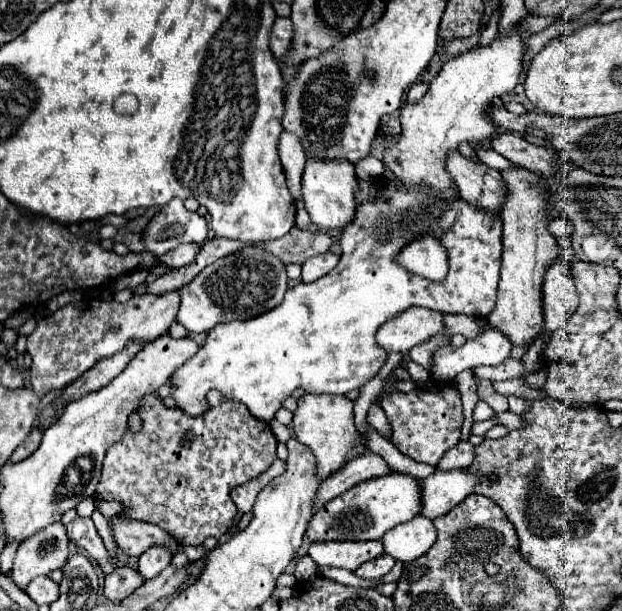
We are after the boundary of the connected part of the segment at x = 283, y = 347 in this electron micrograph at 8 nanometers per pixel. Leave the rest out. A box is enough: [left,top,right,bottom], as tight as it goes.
[170,180,502,422]

